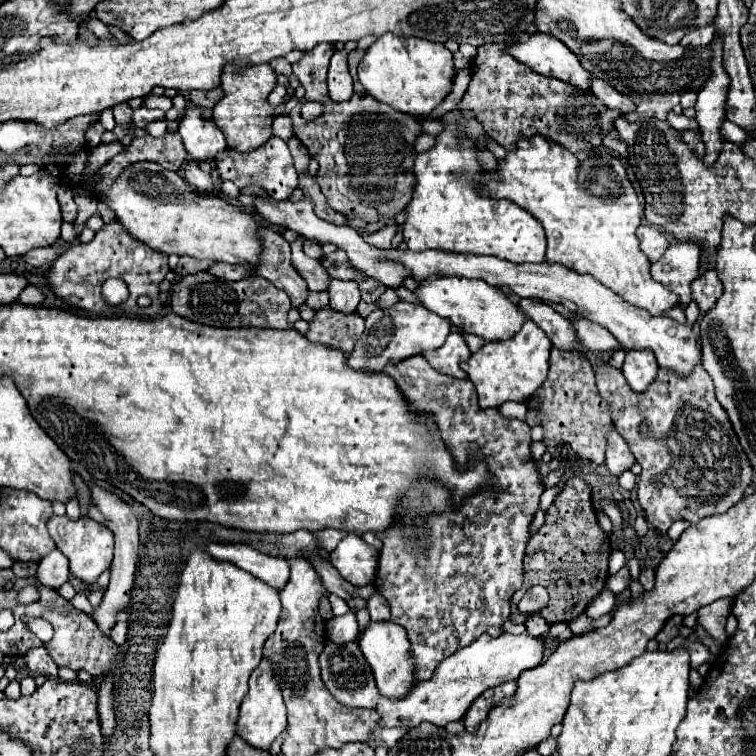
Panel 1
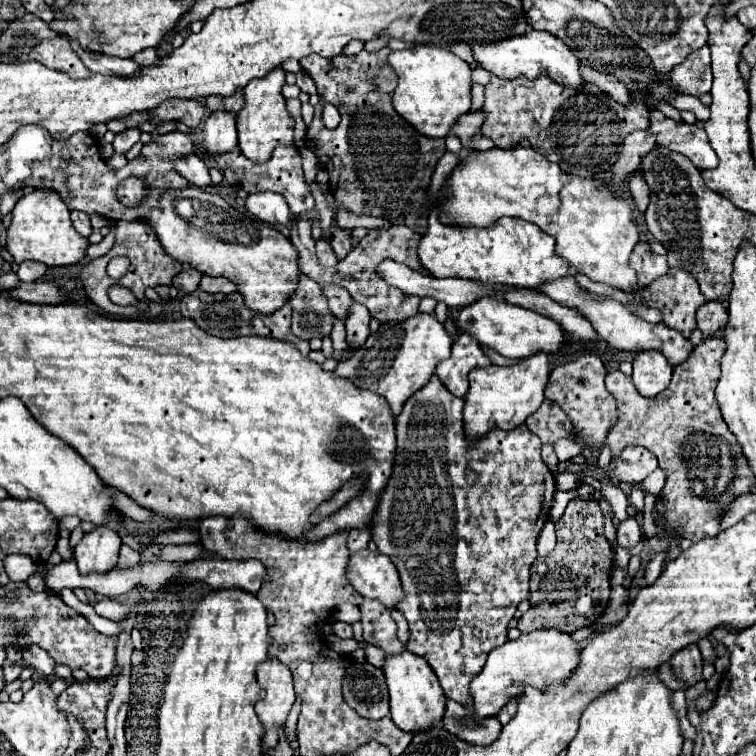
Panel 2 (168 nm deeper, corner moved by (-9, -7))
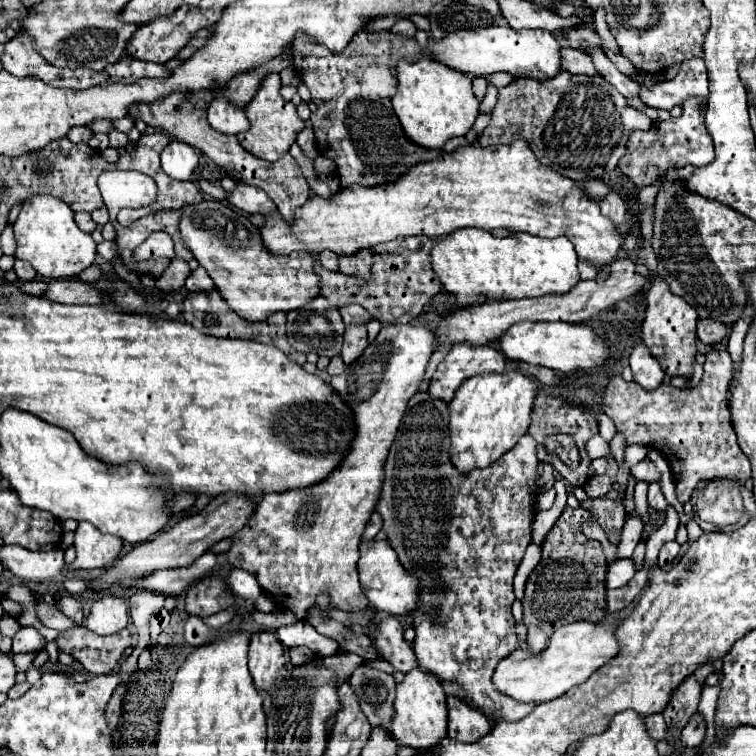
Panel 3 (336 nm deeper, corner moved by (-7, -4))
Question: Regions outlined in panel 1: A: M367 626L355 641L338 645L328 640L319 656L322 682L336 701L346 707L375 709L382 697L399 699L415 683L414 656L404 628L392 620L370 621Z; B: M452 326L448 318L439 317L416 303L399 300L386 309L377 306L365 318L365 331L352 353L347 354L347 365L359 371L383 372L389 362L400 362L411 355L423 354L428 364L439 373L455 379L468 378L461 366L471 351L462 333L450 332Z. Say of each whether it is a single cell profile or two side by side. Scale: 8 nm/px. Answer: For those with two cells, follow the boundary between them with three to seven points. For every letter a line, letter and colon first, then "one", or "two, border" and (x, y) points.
A: two, border (357, 640), (356, 643), (371, 669), (376, 686), (382, 696)
B: two, border (451, 332), (443, 343), (423, 354)

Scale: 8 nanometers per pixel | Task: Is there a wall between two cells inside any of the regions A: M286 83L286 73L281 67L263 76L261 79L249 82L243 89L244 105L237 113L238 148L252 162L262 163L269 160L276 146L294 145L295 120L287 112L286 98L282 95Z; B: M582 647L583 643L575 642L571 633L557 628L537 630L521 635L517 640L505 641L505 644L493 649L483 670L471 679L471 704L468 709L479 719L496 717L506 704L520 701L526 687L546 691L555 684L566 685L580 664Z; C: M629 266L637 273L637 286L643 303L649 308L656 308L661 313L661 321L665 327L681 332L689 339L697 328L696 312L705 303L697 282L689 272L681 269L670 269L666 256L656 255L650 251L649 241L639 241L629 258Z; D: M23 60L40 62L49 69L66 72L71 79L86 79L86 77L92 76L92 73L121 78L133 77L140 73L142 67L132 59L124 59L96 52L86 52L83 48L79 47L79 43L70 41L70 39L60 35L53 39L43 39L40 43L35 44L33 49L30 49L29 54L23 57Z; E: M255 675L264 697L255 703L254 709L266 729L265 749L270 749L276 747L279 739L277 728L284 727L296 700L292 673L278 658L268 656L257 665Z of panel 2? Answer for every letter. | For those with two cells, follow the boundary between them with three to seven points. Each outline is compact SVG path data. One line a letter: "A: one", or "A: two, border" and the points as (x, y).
A: one
B: one
C: two, border (669, 268), (664, 274), (639, 290)
D: two, border (70, 41), (70, 46), (81, 62), (92, 72)
E: one

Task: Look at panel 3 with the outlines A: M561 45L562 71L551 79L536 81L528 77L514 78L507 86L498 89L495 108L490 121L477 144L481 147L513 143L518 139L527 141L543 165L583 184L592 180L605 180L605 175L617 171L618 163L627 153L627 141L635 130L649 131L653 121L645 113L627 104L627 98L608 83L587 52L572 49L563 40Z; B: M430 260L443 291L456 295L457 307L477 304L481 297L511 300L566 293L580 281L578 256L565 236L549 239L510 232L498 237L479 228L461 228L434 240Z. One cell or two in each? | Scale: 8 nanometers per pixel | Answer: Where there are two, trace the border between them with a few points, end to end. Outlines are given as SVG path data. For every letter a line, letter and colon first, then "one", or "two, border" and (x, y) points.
A: two, border (562, 70), (587, 75), (599, 74)
B: one

